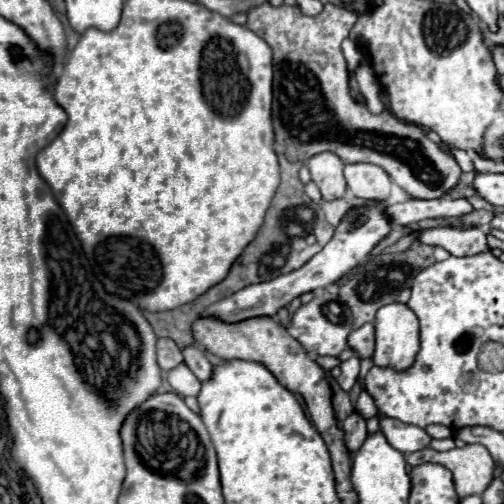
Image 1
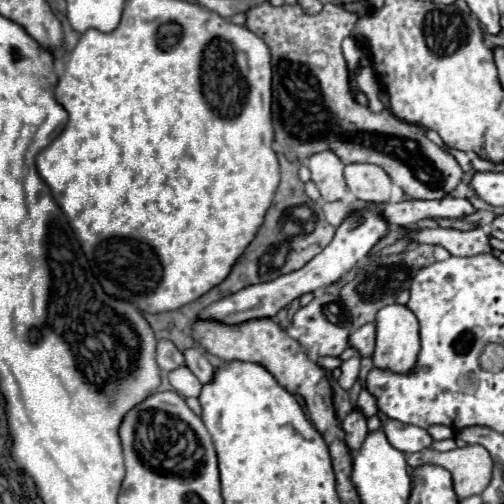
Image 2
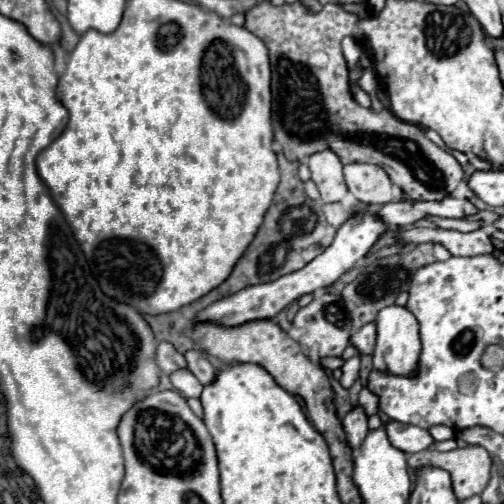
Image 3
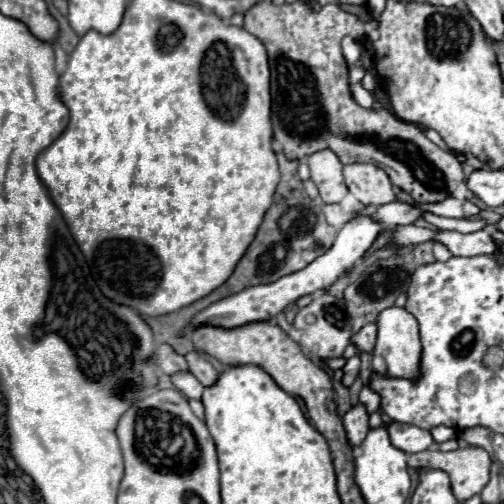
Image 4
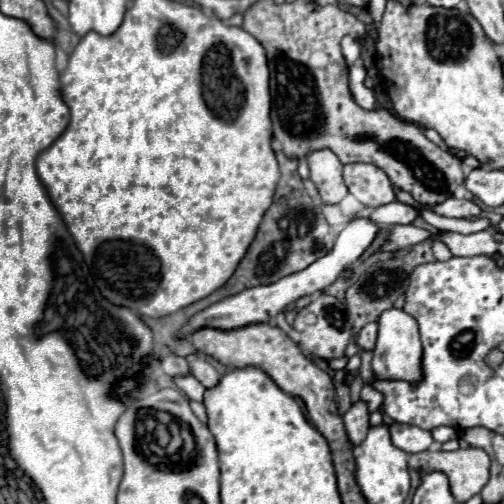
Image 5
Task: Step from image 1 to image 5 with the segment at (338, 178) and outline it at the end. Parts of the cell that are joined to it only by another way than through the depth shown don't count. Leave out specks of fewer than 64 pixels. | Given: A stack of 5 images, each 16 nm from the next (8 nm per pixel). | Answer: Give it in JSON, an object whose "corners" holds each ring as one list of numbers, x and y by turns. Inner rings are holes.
{"corners":[[324,148,308,154,308,166,310,180,316,184,324,204,338,204,348,194,348,188,342,180,342,164,336,160,332,150]]}

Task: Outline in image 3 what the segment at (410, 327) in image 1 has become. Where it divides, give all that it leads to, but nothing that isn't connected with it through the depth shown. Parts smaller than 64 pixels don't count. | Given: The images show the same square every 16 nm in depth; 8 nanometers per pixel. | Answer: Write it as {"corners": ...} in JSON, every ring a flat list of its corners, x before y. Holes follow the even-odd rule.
{"corners":[[388,306,380,310,376,326,378,326,378,338,372,354,374,370,388,372,392,376,414,376,418,372,418,358,422,350,418,336,418,320,402,306]]}

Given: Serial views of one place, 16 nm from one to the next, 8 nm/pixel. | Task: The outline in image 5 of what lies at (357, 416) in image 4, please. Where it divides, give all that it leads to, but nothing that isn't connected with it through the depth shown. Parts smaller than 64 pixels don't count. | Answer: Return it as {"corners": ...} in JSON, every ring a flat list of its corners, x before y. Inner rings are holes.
{"corners":[[358,400,356,404,350,406,350,410,344,414,344,426,346,426,346,432,348,432,348,438,352,444,360,444,370,428,370,422,368,422,368,404]]}

